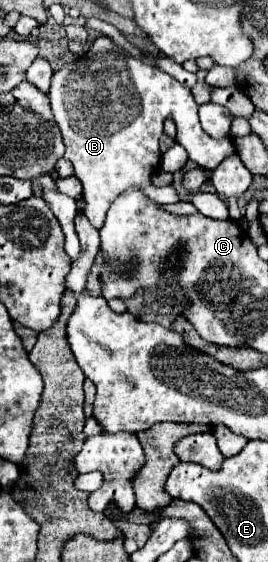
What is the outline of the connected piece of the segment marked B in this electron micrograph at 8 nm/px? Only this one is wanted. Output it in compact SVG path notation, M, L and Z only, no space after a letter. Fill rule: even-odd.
M101 36L93 42L91 50L81 56L77 62L63 66L59 72L53 74L51 80L51 90L49 90L49 100L51 100L51 110L55 116L55 122L63 134L65 140L65 158L73 162L75 166L75 176L83 184L83 200L87 202L85 206L85 216L95 228L101 228L105 222L106 213L119 194L123 194L129 188L141 190L145 196L149 196L155 202L179 202L179 196L175 189L169 185L168 189L161 189L151 184L151 174L157 170L160 164L161 153L159 150L159 138L163 134L163 122L167 118L175 118L177 127L177 138L188 153L188 157L197 166L206 170L215 170L227 156L235 152L233 140L229 138L211 138L205 134L205 130L199 124L197 118L197 106L195 100L183 84L179 84L173 76L167 72L159 70L157 66L149 62L141 62L131 58L123 48L115 46L107 36Z

